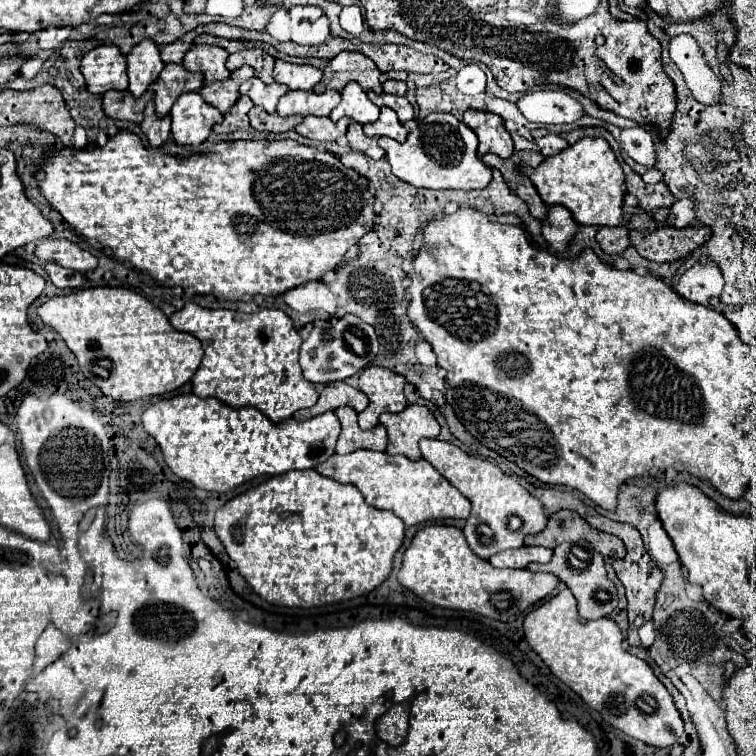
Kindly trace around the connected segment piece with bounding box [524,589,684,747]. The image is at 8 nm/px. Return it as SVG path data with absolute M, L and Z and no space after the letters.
M570 589L560 591L526 615L524 637L550 671L612 727L652 747L670 747L682 737L684 723L680 713L650 665L622 647L622 631L612 619L582 621Z

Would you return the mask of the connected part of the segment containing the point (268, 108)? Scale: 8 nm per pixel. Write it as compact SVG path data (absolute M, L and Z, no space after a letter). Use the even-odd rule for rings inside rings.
M252 77L248 79L246 83L242 83L240 87L240 95L246 95L252 99L254 105L260 105L266 113L274 113L276 111L276 105L278 105L278 99L282 95L288 93L288 87L282 87L278 83L272 83L272 85L264 85L258 77Z

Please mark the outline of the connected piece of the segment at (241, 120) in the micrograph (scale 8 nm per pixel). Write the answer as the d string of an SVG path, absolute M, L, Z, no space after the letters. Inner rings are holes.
M240 97L238 103L224 115L224 121L214 127L214 133L232 133L232 131L238 131L238 129L248 129L248 111L252 109L252 103L250 99L246 97Z

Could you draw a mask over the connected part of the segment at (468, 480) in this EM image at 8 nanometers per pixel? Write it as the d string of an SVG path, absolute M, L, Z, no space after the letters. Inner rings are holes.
M422 439L420 451L422 451L422 457L430 465L434 465L438 473L446 477L446 481L454 485L472 503L470 517L466 519L466 525L462 531L470 549L478 557L488 559L500 551L522 547L526 535L540 533L546 527L548 517L542 511L542 503L536 497L532 497L518 481L504 475L494 463L482 457L472 457L464 453L460 447L440 439ZM512 517L518 517L522 521L522 527L518 531L512 531L508 527Z

